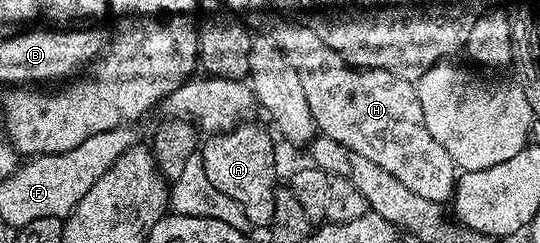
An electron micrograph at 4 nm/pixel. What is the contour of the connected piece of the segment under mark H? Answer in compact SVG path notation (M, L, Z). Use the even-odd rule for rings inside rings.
M294 21L286 22L290 23L276 24L271 31L268 31L268 35L284 55L288 57L292 69L296 69L296 73L300 73L300 85L304 88L304 97L308 97L308 109L312 109L312 117L316 121L319 132L332 137L332 141L340 141L340 145L348 145L348 149L354 150L355 153L361 153L363 157L368 157L368 161L373 161L376 165L380 165L380 169L388 169L388 173L392 173L392 177L404 181L404 185L408 185L408 189L412 189L412 193L416 193L420 197L428 197L428 201L432 201L433 203L445 204L454 194L456 168L452 157L448 157L448 153L444 153L444 145L440 145L440 141L436 141L436 137L432 137L432 133L428 133L428 125L424 125L424 113L420 109L420 97L418 96L417 86L409 79L396 77L396 73L388 73L380 69L368 71L352 67L345 59L340 57L340 53L336 53L336 49L324 45L324 41L320 41L320 37L316 37L316 33L311 27L299 25Z

